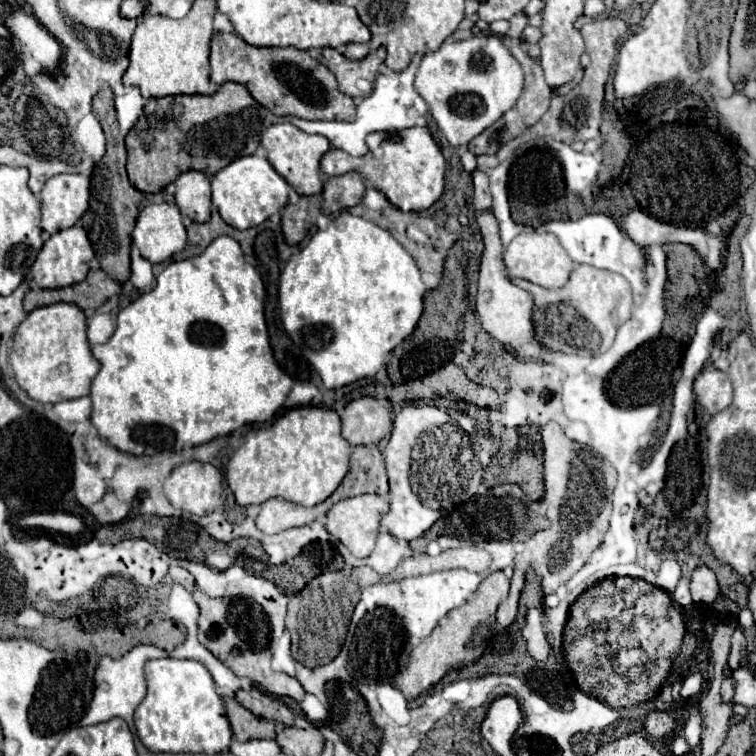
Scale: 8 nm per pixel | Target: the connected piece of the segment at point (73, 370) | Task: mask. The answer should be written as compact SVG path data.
M54 303L30 311L14 335L10 363L18 385L34 401L60 403L88 395L98 361L92 357L86 337L84 311L74 303Z

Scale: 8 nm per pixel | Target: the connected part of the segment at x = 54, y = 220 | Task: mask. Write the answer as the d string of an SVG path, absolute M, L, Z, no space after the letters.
M54 175L40 191L42 205L42 229L56 233L76 225L82 213L88 209L90 179L84 175Z

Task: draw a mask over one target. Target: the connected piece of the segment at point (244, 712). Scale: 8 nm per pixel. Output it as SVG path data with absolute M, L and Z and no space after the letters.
M224 697L224 707L226 715L232 727L232 733L238 741L248 741L248 739L274 739L274 721L260 719L252 715L248 709L244 709L234 697Z

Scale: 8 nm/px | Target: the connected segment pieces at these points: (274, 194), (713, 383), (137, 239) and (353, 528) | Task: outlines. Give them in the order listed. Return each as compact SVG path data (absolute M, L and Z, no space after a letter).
M264 155L240 157L212 177L212 203L218 207L222 219L236 229L256 227L270 219L270 215L288 203L288 193L290 185L274 171Z
M706 367L694 381L696 401L710 413L716 415L732 403L732 383L728 373L716 367Z
M150 203L140 209L132 241L150 263L162 263L186 247L186 229L178 207Z
M358 495L358 497L342 499L328 511L326 531L330 535L334 535L336 539L340 539L356 559L364 559L374 549L380 519L386 513L388 513L388 501L384 497L380 497L380 495Z

